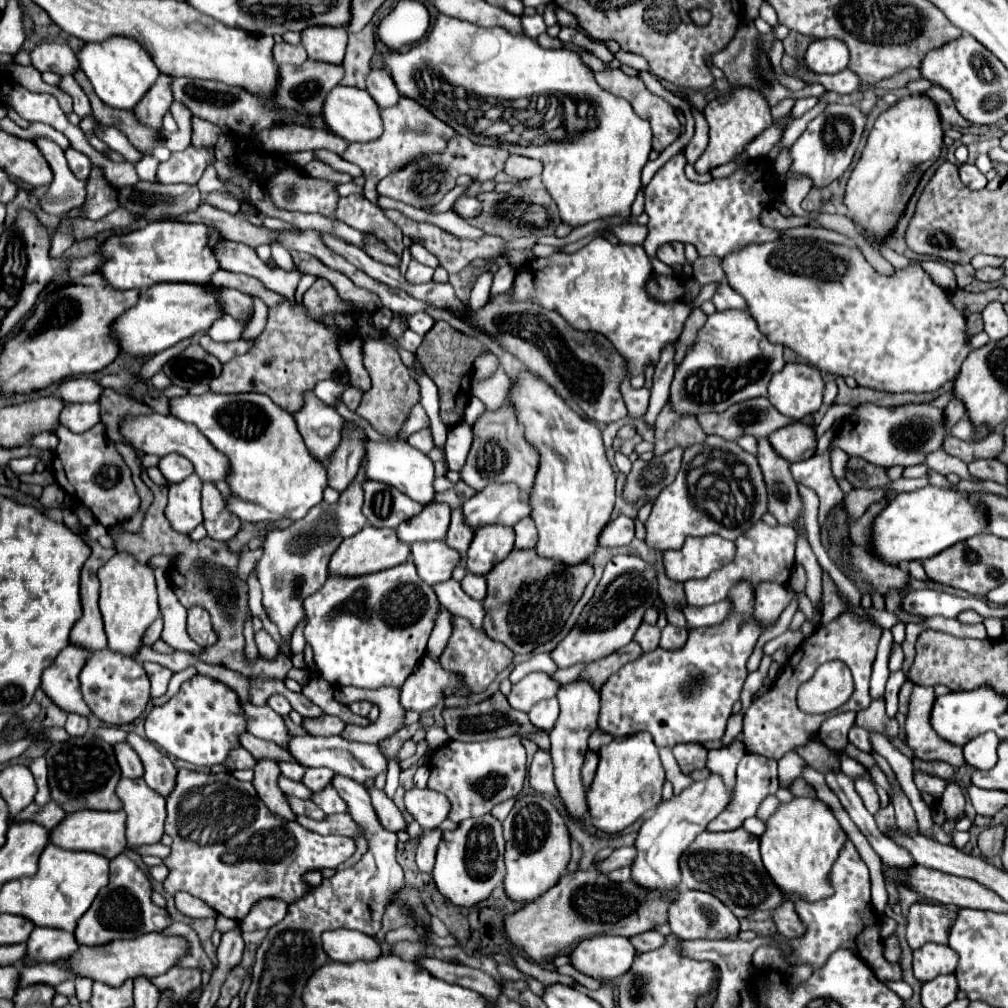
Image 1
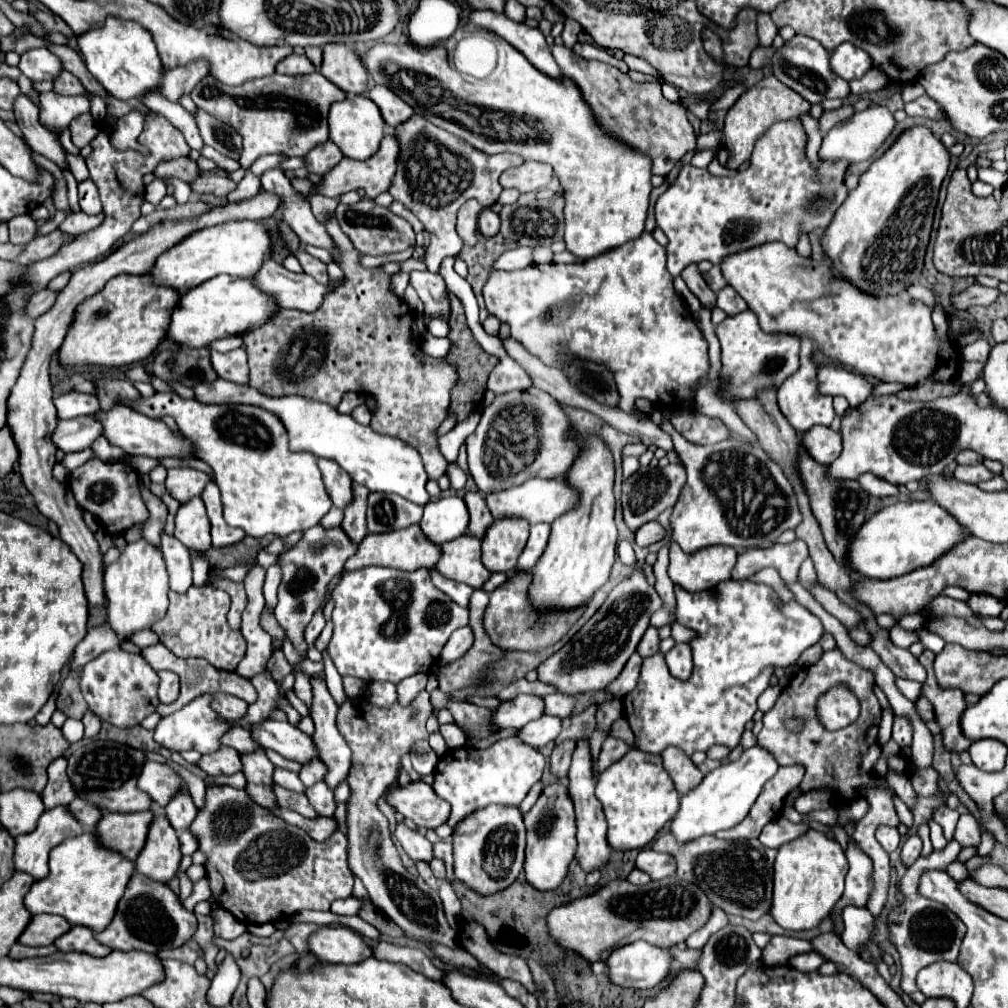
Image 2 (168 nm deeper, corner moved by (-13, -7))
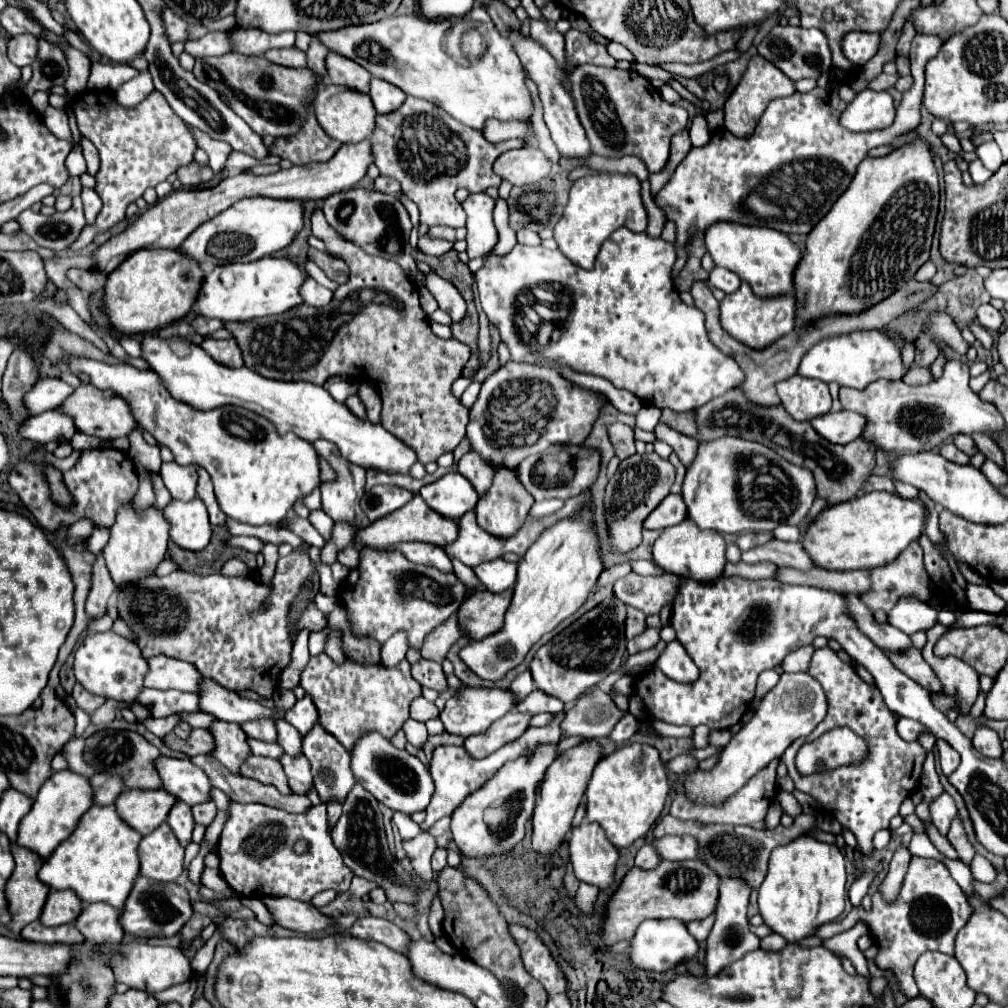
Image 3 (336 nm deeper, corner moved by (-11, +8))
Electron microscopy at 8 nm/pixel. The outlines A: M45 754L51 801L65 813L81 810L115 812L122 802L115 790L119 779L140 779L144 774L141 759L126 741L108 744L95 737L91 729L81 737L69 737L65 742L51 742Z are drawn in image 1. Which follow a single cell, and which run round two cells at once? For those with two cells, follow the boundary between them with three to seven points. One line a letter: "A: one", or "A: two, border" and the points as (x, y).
A: two, border (113, 745), (113, 755), (122, 776)

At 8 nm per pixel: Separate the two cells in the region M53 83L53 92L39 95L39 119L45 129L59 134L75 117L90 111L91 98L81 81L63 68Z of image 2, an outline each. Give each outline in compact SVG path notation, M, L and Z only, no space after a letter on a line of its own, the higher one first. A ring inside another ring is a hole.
M62 68L60 73L58 73L57 78L53 80L53 92L62 96L76 96L76 95L85 95L90 96L89 92L86 91L85 87L82 86L82 83L76 76L71 75L69 71L65 71Z
M54 92L40 95L39 119L41 125L55 134L59 134L75 117L88 113L91 106L90 96L62 96Z

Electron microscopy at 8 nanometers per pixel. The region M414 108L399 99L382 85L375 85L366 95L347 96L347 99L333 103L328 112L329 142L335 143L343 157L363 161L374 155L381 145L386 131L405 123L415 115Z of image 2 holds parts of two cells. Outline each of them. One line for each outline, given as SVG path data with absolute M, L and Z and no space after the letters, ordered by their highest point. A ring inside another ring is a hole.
M375 85L369 88L366 95L378 107L386 126L390 130L397 125L401 125L401 123L405 123L416 113L414 108L407 105L393 91L382 85Z
M367 95L347 96L333 103L328 112L329 142L335 143L343 157L363 161L374 155L385 137L388 126L378 107Z

